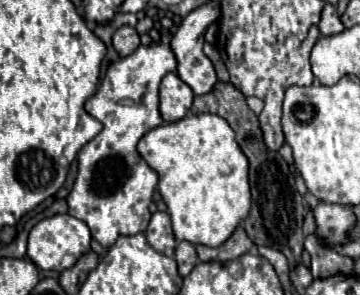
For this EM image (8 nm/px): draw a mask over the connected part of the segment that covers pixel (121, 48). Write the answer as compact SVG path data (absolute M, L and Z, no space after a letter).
M120 27L112 35L112 45L120 57L128 57L140 47L140 35L136 33L134 27Z

